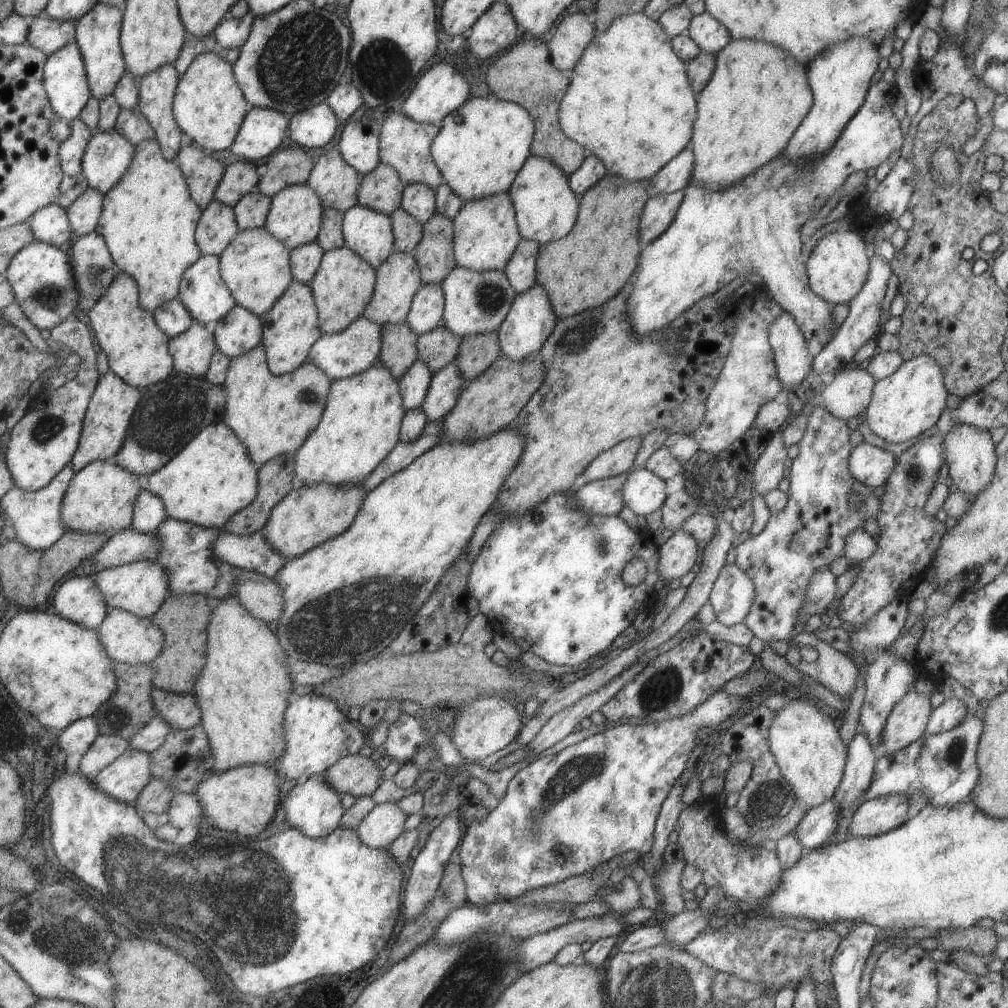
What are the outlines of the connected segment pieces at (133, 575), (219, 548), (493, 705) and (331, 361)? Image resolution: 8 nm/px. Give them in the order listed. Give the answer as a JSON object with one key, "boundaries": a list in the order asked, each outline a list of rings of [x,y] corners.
{"boundaries":[[[[134,561],[119,567],[108,567],[94,574],[97,589],[104,595],[108,609],[121,608],[139,617],[151,617],[162,606],[162,603],[171,595],[169,574],[156,561]]],[[[221,530],[214,541],[213,553],[224,562],[244,571],[254,571],[275,579],[288,557],[277,553],[262,531],[251,535],[235,535]]],[[[494,696],[482,697],[464,704],[458,710],[451,739],[465,760],[479,762],[517,738],[524,721],[511,700]]],[[[362,315],[339,333],[322,333],[312,345],[307,361],[316,364],[332,381],[351,377],[379,360],[382,337],[380,324]]]]}

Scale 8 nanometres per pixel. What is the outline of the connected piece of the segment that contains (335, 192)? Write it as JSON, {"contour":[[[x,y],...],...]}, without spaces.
{"contour":[[[334,145],[315,159],[307,183],[320,197],[324,208],[332,207],[344,213],[356,206],[359,203],[357,192],[363,175],[342,158],[339,146]]]}

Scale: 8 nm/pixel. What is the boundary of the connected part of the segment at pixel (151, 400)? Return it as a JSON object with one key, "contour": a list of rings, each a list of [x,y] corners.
{"contour":[[[174,369],[168,378],[139,391],[142,398],[132,415],[124,444],[118,454],[112,458],[112,462],[120,465],[122,469],[138,476],[149,477],[160,470],[160,467],[168,464],[205,426],[213,425],[224,418],[227,405],[225,389],[223,386],[212,384],[206,378],[194,378]]]}

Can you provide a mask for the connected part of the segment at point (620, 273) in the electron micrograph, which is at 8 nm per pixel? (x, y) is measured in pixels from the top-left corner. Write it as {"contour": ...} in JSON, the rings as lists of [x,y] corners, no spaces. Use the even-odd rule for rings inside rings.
{"contour":[[[607,172],[596,182],[594,188],[585,190],[579,197],[580,214],[577,214],[578,222],[574,224],[572,232],[564,236],[562,240],[547,242],[540,246],[537,258],[537,283],[540,283],[548,293],[549,301],[552,303],[558,320],[604,304],[631,281],[638,268],[641,255],[638,222],[640,222],[646,201],[650,197],[648,192],[650,181],[650,179],[644,179],[630,182]]]}

